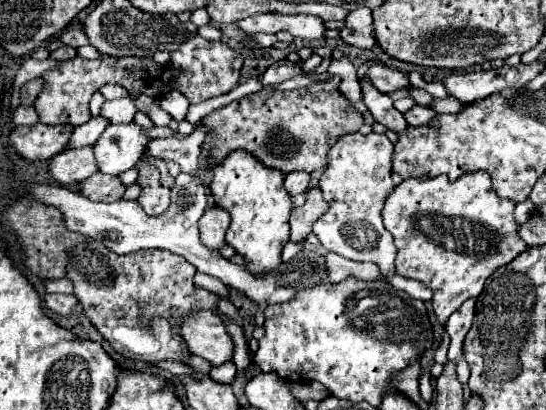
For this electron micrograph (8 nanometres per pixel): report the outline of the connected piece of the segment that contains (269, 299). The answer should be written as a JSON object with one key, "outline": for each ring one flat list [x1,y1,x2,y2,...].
{"outline":[[180,173,176,177,176,183,172,187,172,203,170,203,168,211,158,215,158,217,146,215,144,209,138,205,138,201,120,199,114,203,100,203,100,201,90,201,88,197,82,197,80,193,70,191,66,187,38,185,38,183,22,183,22,185,26,189,30,189,32,199,58,207,62,211,66,227,70,231,84,233,96,241,102,241,108,249,112,249,114,253,120,253,120,255,134,253,140,249,152,249,152,247,168,249,170,253,182,255,198,271,214,275,222,283,226,283,228,287,242,291,248,299,252,299,258,305,274,305,274,303,292,301,300,291,312,289,314,285,328,281,326,261,322,261,324,253,320,253,316,249,302,249,288,263,282,263,272,273,262,273,262,275,254,275,252,271,248,271,246,265,236,265,230,259,222,257,220,253,206,249,206,245,202,245,202,241,198,237,198,225,196,223,198,223,200,215,204,213,204,209,208,207,208,199,206,199,204,185,192,173]]}

